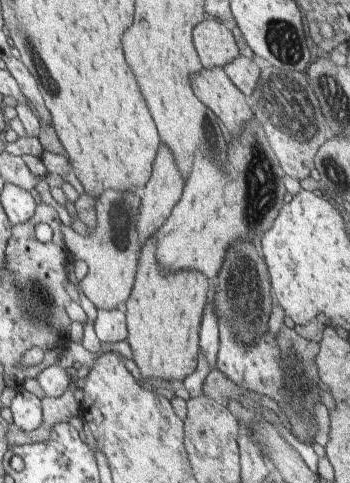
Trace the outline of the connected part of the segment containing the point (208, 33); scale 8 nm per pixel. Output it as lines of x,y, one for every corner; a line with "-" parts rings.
217,19
199,23
192,39
203,69
224,68
239,55
232,32

